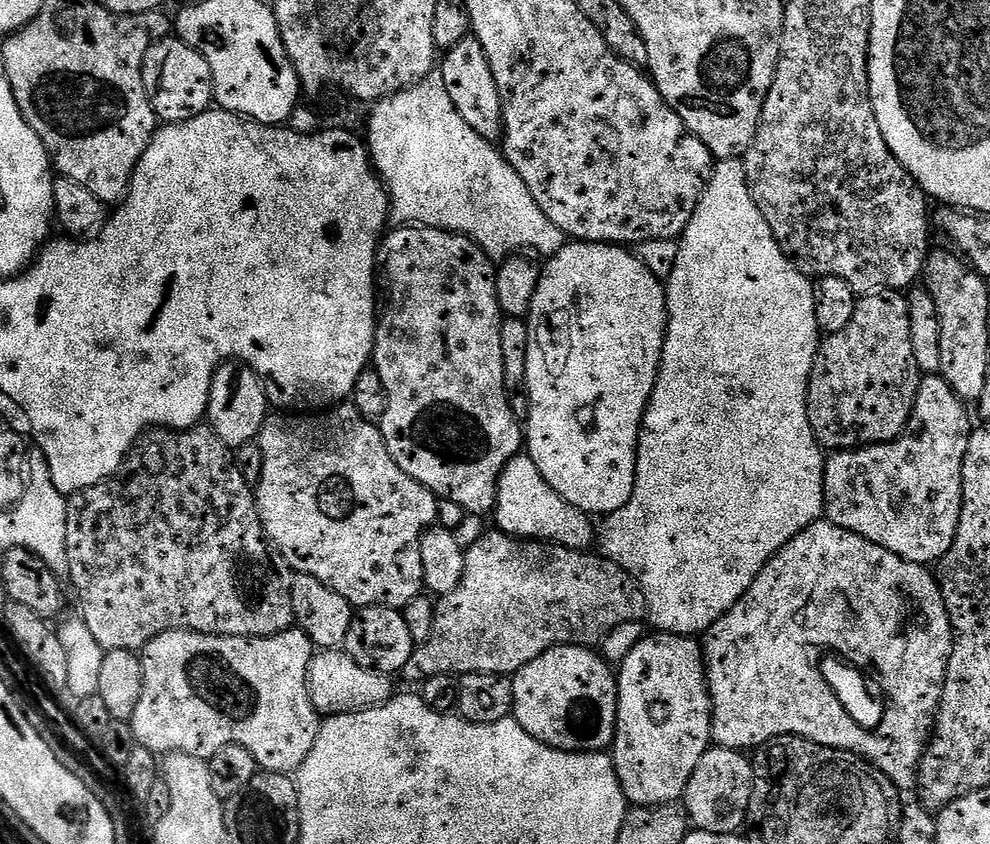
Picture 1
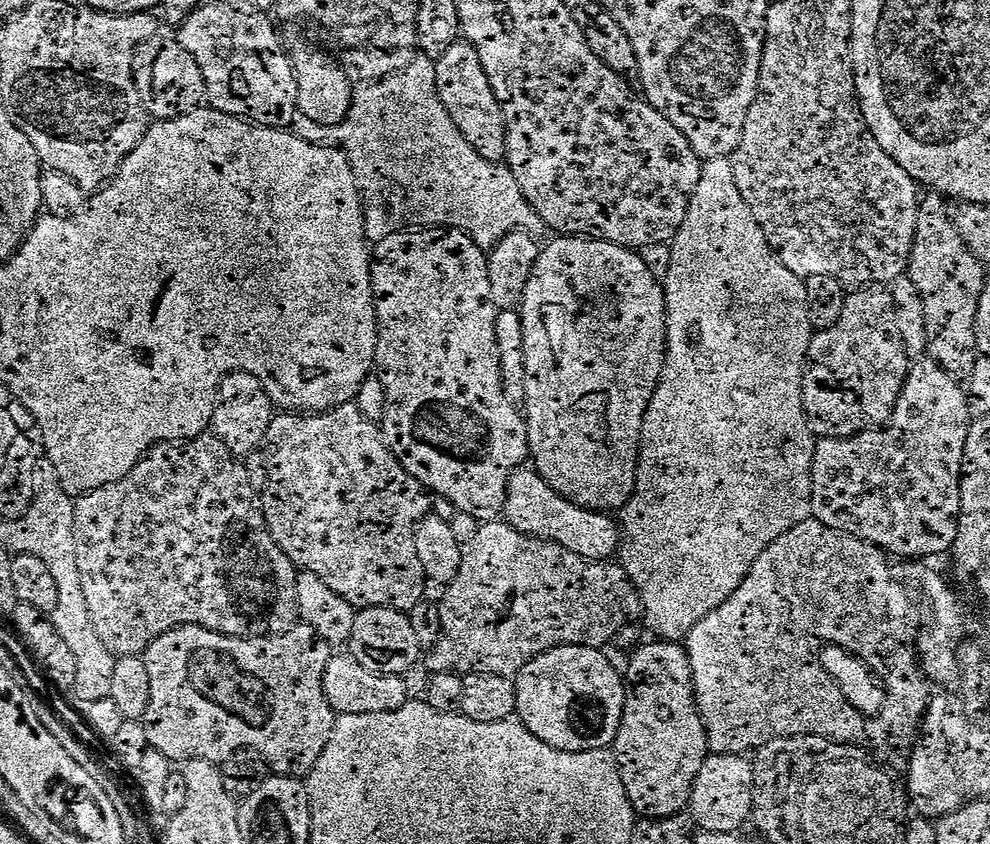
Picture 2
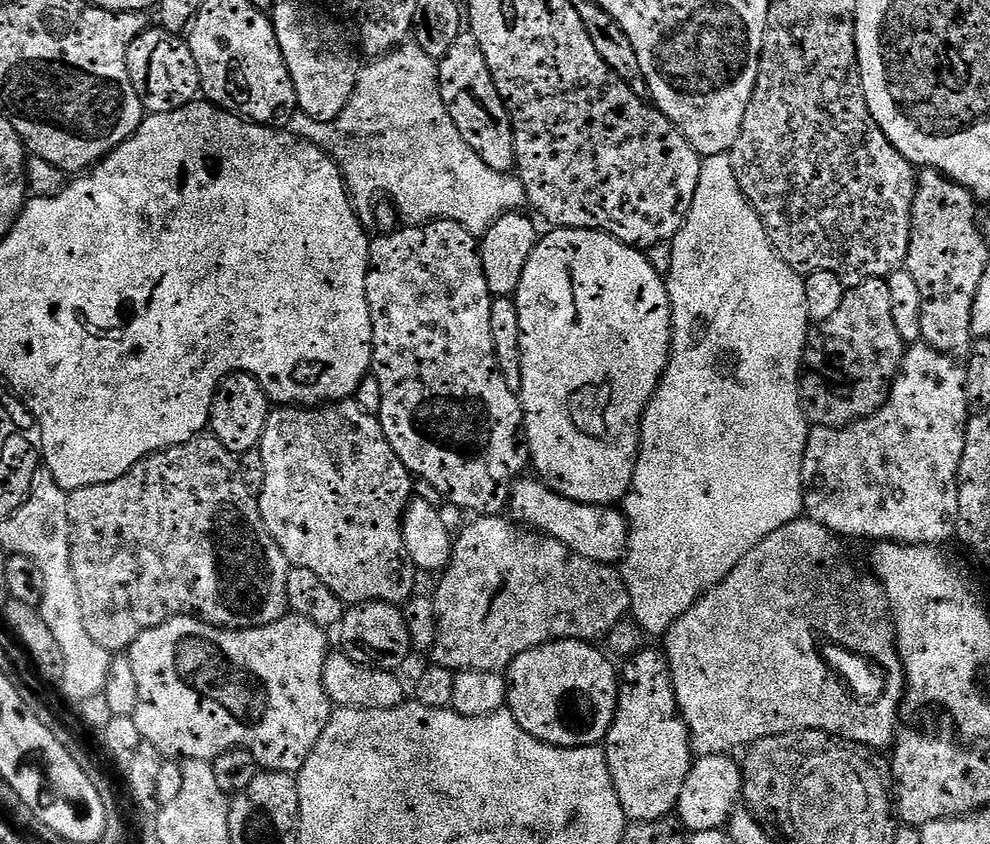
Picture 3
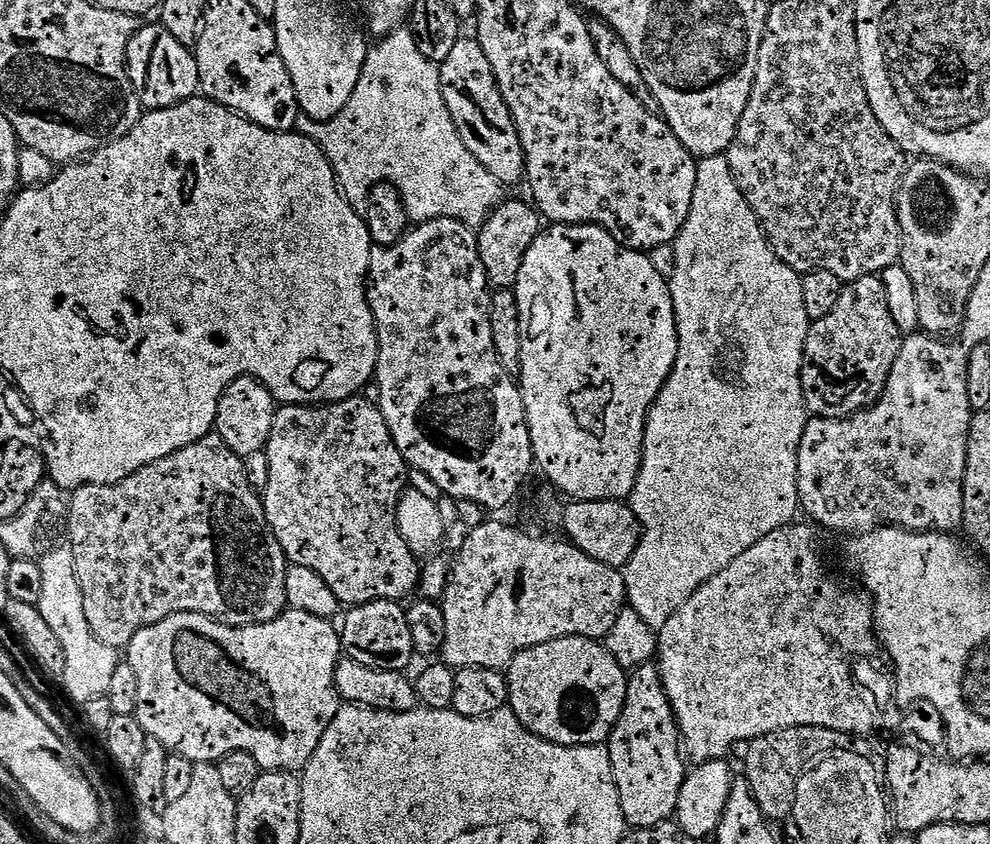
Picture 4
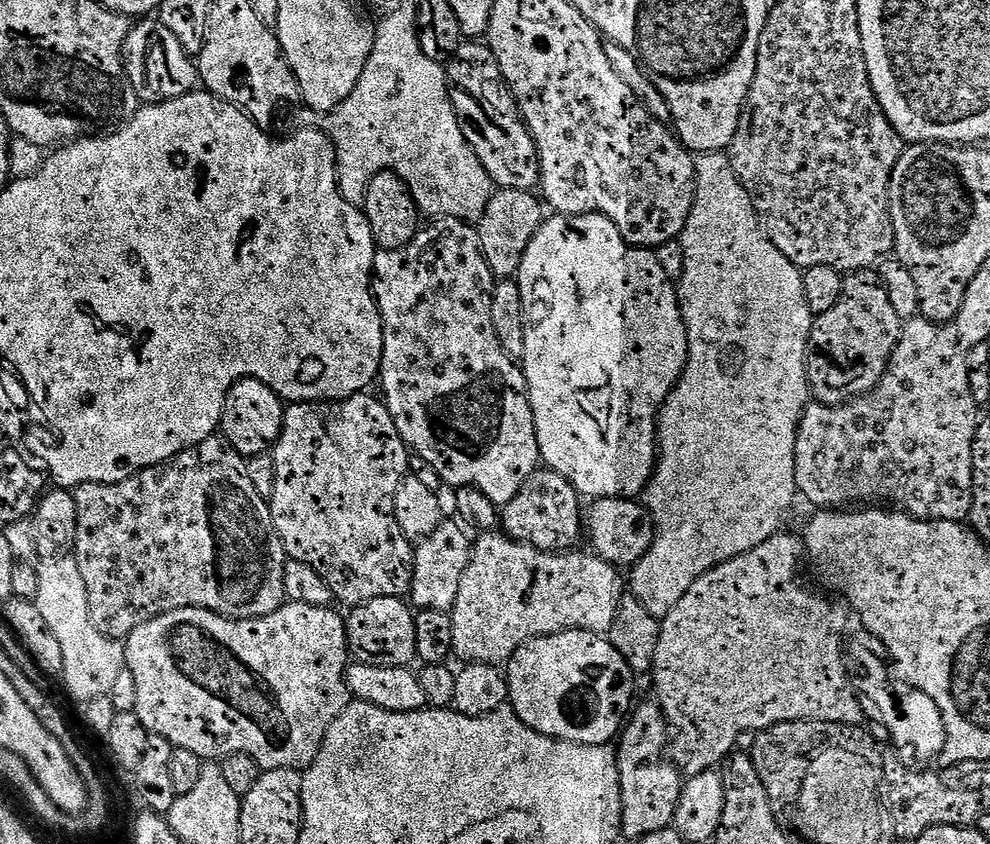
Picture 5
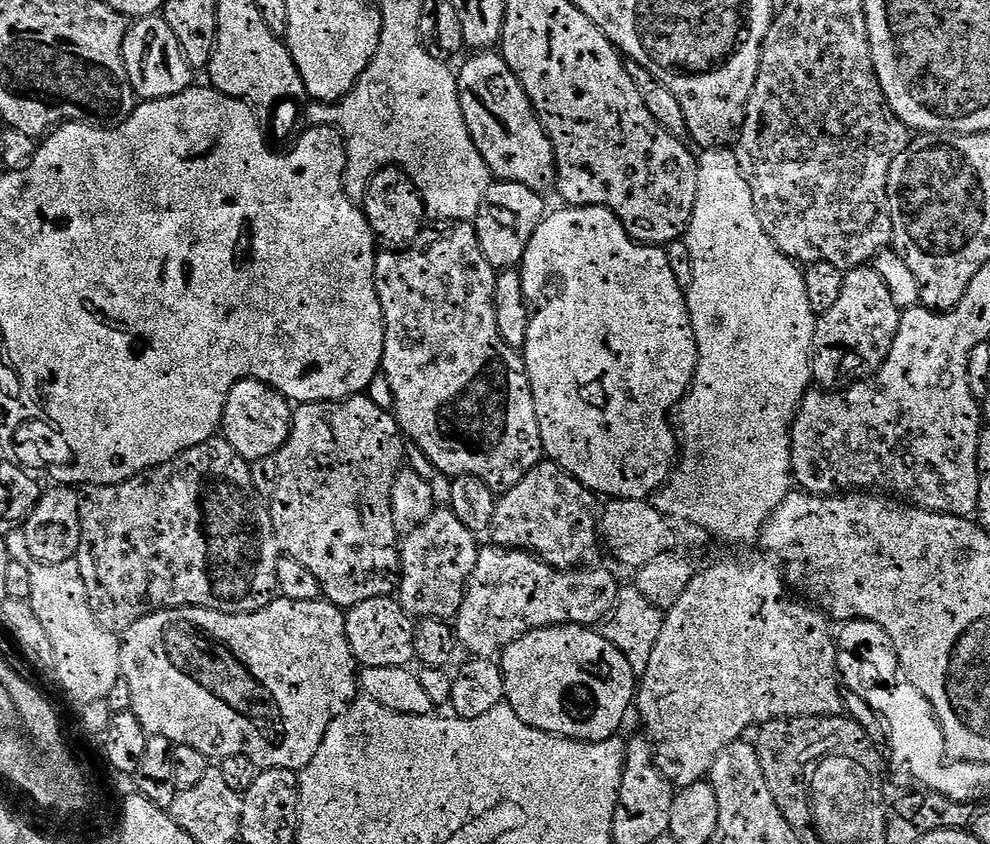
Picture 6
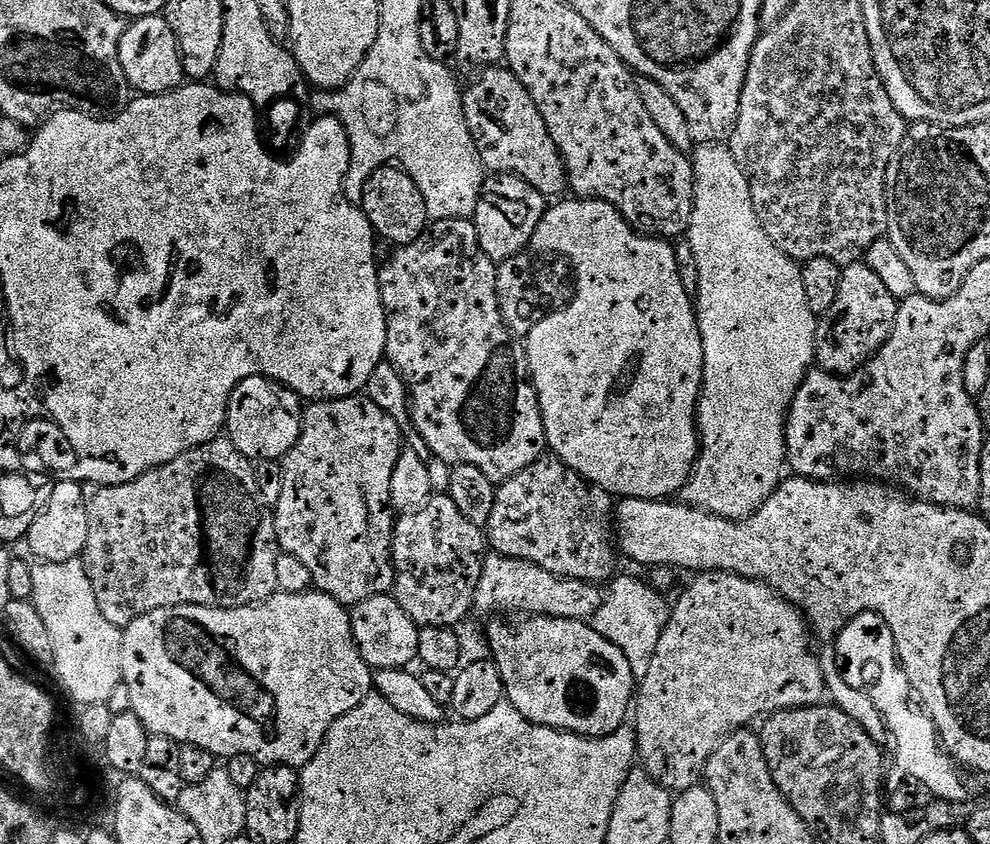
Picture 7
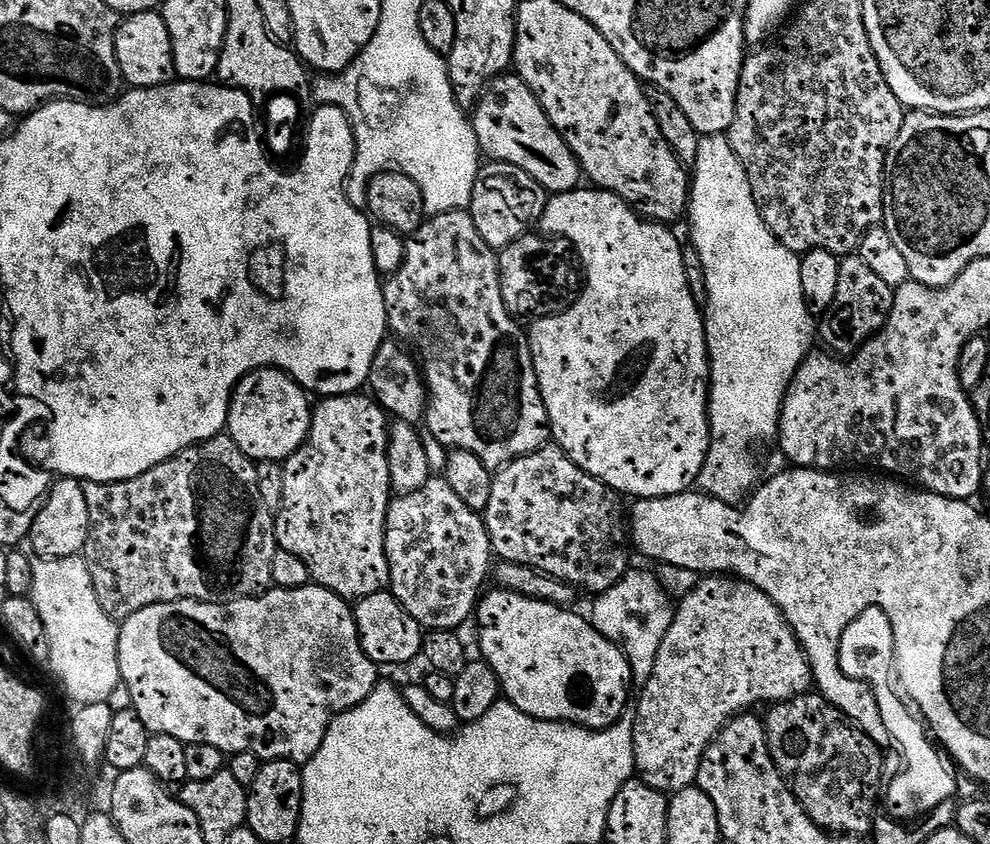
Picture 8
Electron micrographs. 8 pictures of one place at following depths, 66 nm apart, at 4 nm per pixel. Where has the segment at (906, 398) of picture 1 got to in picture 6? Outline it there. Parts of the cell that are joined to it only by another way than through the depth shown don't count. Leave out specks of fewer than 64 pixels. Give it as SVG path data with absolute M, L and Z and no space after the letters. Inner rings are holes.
M875 267L847 269L838 303L830 310L826 310L826 314L819 316L816 322L812 343L813 381L824 390L843 390L849 388L851 384L857 384L859 380L873 376L882 366L882 362L886 362L890 346L894 346L901 315L902 309L894 306L890 289L886 286L886 282L882 282L882 277L876 273Z

